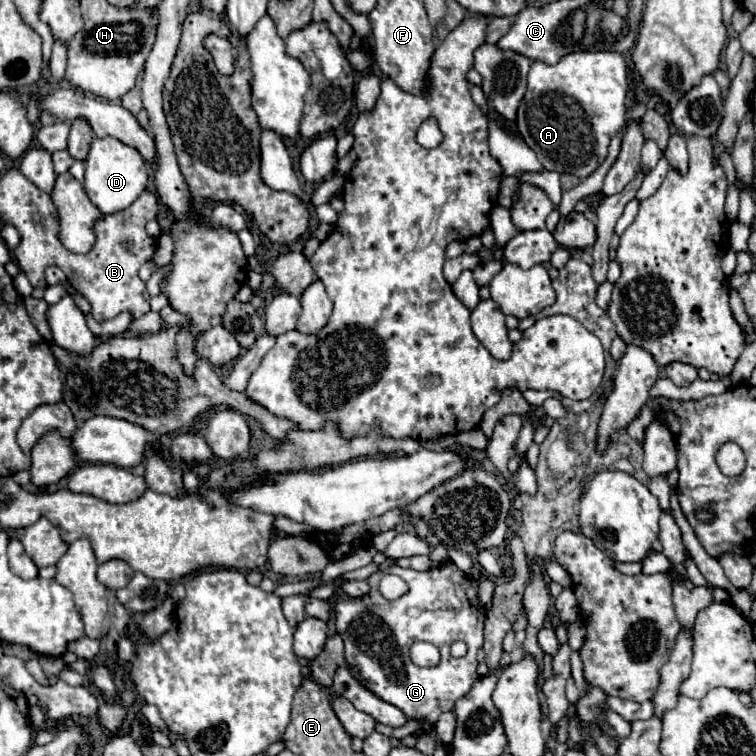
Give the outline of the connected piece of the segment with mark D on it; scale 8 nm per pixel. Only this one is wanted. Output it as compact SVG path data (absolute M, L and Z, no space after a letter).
M95 138L85 160L85 190L101 214L117 214L131 206L147 188L147 168L141 154L117 138Z

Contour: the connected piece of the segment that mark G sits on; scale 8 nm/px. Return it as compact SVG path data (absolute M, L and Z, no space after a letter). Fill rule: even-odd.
M455 564L433 566L427 572L391 566L375 572L367 582L371 586L369 596L349 598L341 594L335 602L337 632L345 642L345 660L357 668L357 674L371 692L397 706L407 720L423 720L435 726L439 716L453 708L479 678L477 654L483 646L485 608L477 598L477 582L461 574ZM387 572L401 576L409 586L409 592L393 602L385 600L379 592L379 582ZM417 640L431 642L441 650L441 664L437 668L421 668L411 662L409 648ZM455 640L467 642L467 656L453 658L449 654Z

